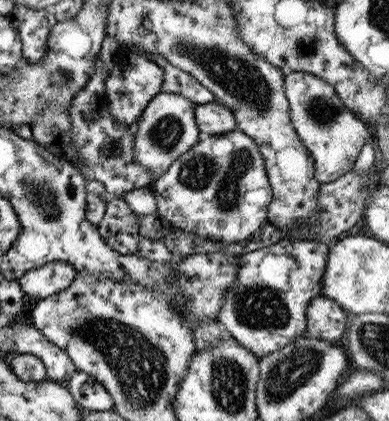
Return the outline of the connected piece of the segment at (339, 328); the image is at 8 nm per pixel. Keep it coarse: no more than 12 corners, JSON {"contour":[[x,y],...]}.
{"contour":[[319,296],[307,306],[306,332],[334,344],[350,316]]}

